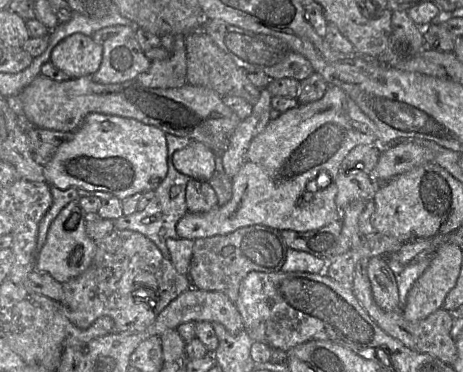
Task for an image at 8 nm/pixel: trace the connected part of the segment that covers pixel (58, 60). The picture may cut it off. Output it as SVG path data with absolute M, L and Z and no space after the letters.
M74 33L63 39L52 51L50 61L71 78L93 76L99 69L103 48L92 36Z

